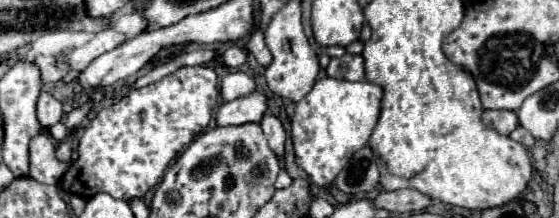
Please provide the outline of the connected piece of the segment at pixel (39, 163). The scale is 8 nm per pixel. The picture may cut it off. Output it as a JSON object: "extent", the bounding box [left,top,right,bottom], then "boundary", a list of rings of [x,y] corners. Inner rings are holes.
{"extent":[29,134,69,184],"boundary":[[[39,134],[31,140],[29,160],[31,160],[29,176],[43,184],[57,184],[63,178],[63,172],[67,172],[69,168],[69,164],[57,160],[55,142],[45,134]]]}

